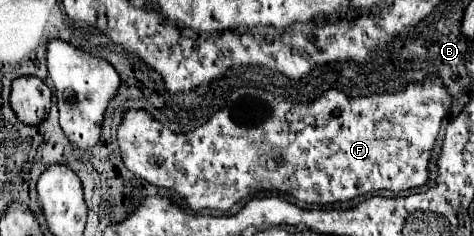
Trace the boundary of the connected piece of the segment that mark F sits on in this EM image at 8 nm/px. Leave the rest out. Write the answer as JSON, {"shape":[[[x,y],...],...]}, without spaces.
{"shape":[[[436,74],[426,76],[426,80],[422,84],[408,84],[398,92],[384,92],[384,94],[372,94],[372,96],[362,96],[362,98],[348,98],[344,92],[338,89],[330,89],[316,98],[310,104],[297,103],[295,100],[286,98],[286,96],[276,96],[270,94],[266,90],[258,90],[258,92],[248,92],[248,90],[238,90],[234,96],[230,96],[228,104],[218,110],[216,114],[212,114],[212,118],[208,122],[204,122],[202,126],[190,130],[190,132],[172,132],[170,128],[162,126],[158,120],[152,118],[152,114],[148,114],[146,110],[126,110],[122,124],[118,126],[118,146],[120,146],[120,154],[124,160],[124,166],[134,172],[136,176],[144,178],[150,184],[156,186],[164,186],[168,190],[176,190],[186,204],[194,210],[230,210],[238,200],[252,196],[252,194],[290,194],[300,202],[308,202],[308,204],[334,204],[334,202],[348,202],[356,196],[364,196],[368,192],[374,190],[392,190],[392,192],[406,192],[410,188],[420,188],[428,182],[428,162],[438,138],[438,130],[440,124],[444,120],[444,116],[450,112],[452,106],[452,96],[446,92],[442,78]]]}

